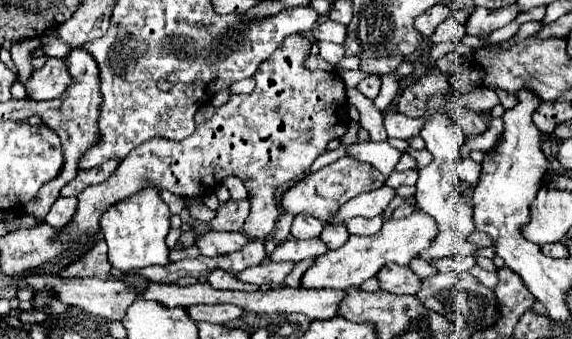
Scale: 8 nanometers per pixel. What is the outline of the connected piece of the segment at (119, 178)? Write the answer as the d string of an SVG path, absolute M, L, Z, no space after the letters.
M304 35L284 39L284 43L260 63L254 75L254 91L250 95L232 95L230 101L216 109L210 121L198 125L188 139L170 141L154 137L136 147L104 185L88 187L88 191L78 195L76 213L58 231L58 239L74 241L80 235L94 235L96 221L112 203L134 195L146 185L190 199L216 191L228 175L240 177L248 193L252 193L252 209L244 223L244 233L250 239L270 237L280 215L274 191L302 177L314 159L326 151L328 141L340 139L350 123L342 77L334 71L308 71L304 67L310 45L310 39Z

